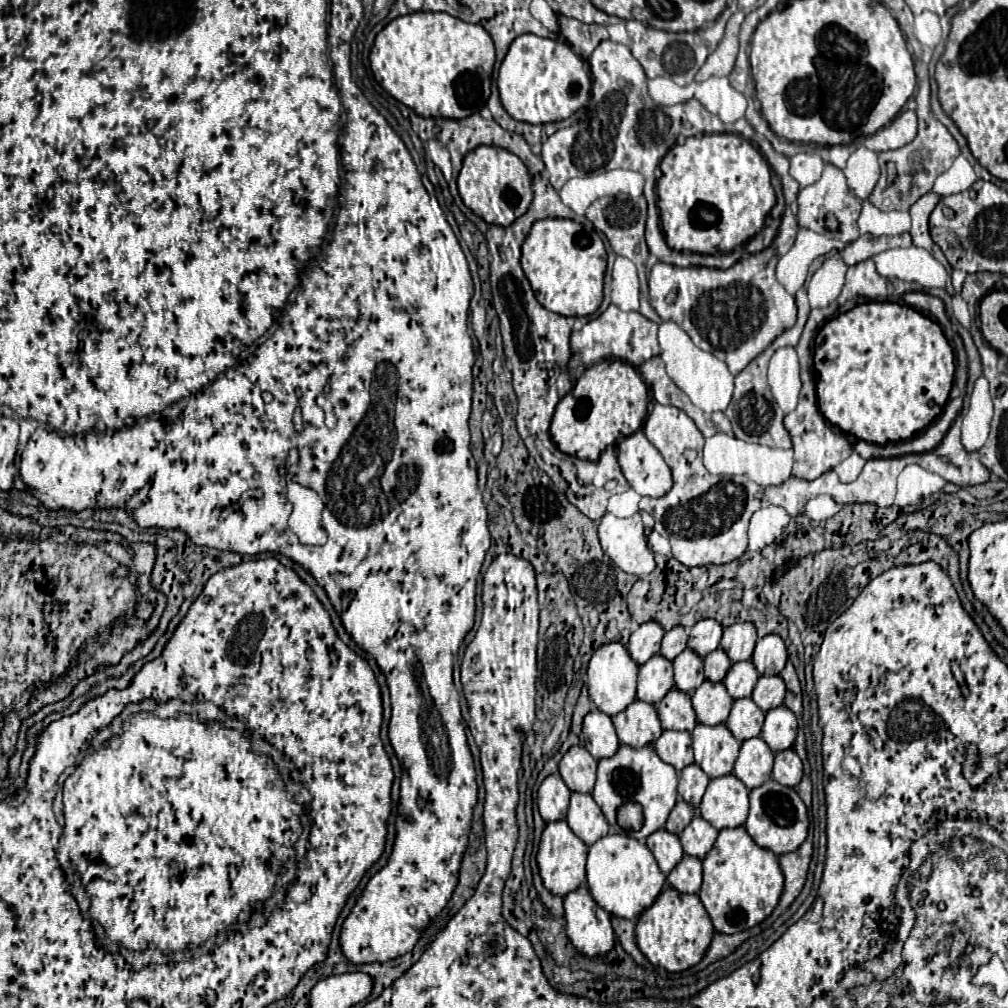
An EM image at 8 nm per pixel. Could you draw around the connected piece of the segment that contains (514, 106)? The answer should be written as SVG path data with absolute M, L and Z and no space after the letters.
M518 35L508 49L500 71L498 71L498 91L500 101L510 117L516 121L542 125L568 119L580 107L586 105L590 97L590 69L588 63L568 47L568 43L544 39L538 35Z

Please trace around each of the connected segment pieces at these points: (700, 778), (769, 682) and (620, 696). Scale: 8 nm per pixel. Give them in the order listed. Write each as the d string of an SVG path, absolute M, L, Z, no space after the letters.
M696 763L684 767L684 771L680 771L680 785L678 785L678 793L684 801L692 803L694 807L700 805L702 795L706 791L710 777L704 775L704 771L700 767L696 767Z
M762 675L752 691L752 699L762 711L770 711L772 707L784 703L784 693L786 693L786 685L780 675L770 675L770 677Z
M622 643L600 645L588 663L588 693L596 709L604 711L610 717L624 711L636 697L636 675L638 675L638 665L628 655L628 649Z

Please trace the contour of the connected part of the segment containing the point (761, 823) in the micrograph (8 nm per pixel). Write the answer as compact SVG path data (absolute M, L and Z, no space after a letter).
M768 779L768 783L762 783L750 791L750 813L744 827L760 847L770 849L774 855L792 853L804 843L808 835L806 805L794 787L784 787L774 779Z

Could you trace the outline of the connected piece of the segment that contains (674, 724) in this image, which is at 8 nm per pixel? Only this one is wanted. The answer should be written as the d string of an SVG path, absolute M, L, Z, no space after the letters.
M672 687L666 697L658 703L658 717L662 723L662 729L674 729L674 731L692 731L696 727L696 713L690 701L690 693L684 693L676 687Z

